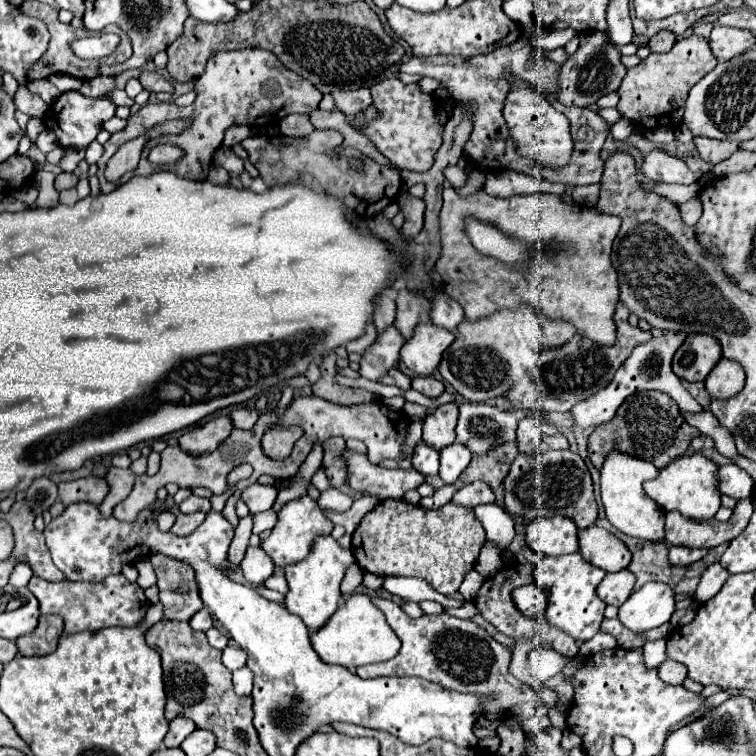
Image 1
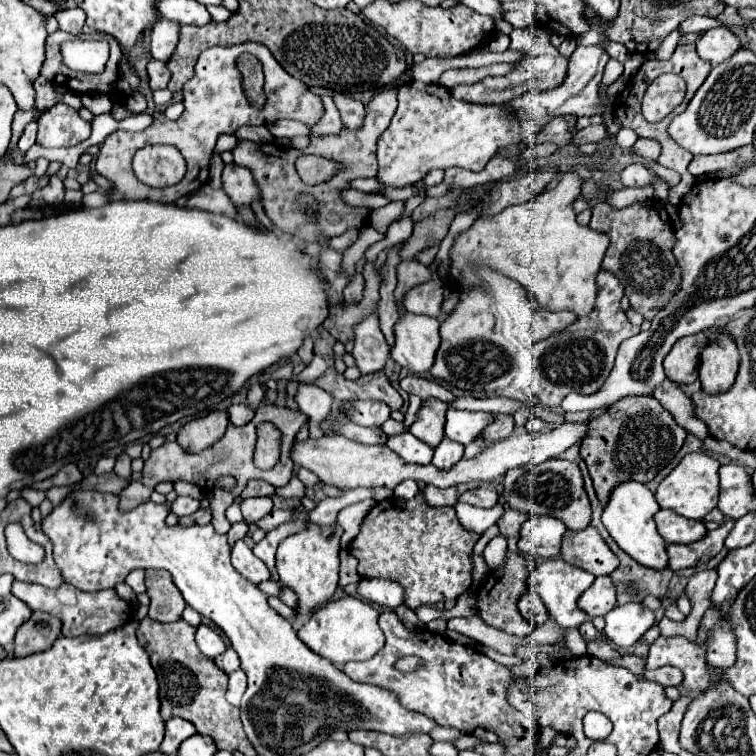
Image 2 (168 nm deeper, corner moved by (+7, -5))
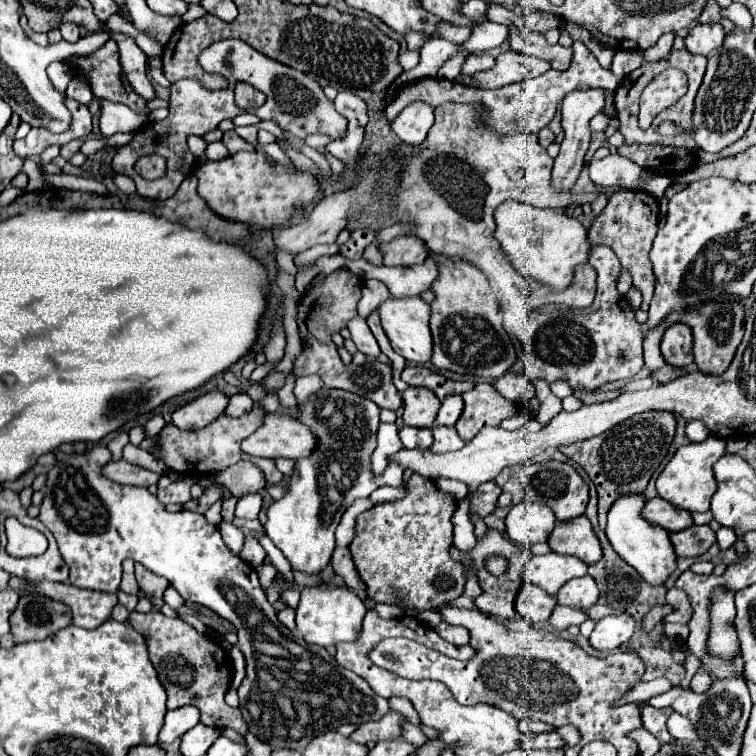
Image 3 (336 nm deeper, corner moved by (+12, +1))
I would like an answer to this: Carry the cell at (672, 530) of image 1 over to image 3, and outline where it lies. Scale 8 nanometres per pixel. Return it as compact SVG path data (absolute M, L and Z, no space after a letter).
M658 496L646 502L642 516L648 522L658 524L668 532L680 532L680 530L686 530L688 526L692 526L692 514L688 510L680 510Z

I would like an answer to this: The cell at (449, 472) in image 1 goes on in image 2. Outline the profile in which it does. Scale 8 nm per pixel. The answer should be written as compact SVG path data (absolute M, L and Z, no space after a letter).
M443 438L441 444L435 448L431 464L435 464L437 468L451 468L461 458L463 458L463 444L457 444L449 438Z

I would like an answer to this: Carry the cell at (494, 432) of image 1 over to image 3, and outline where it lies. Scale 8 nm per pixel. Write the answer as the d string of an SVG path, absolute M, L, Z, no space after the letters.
M448 396L448 398L442 400L436 424L440 424L440 426L456 426L462 412L464 412L462 396Z

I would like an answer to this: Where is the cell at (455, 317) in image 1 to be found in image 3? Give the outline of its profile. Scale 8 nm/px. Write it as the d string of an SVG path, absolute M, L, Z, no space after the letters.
M428 256L426 262L420 266L396 266L396 268L374 266L366 258L348 260L346 266L360 278L376 278L384 282L390 294L396 298L420 296L422 292L430 290L438 272L434 256Z

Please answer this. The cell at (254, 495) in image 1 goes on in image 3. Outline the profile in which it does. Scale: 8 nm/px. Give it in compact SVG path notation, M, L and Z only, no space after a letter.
M246 494L246 496L238 498L236 516L238 516L238 518L254 520L254 518L258 518L260 508L262 508L262 496L260 496L260 494Z

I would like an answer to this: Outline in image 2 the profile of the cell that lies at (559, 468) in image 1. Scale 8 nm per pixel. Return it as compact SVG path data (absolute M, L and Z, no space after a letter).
M553 458L539 466L513 468L505 474L503 486L505 486L505 498L509 506L523 514L555 516L573 532L587 528L591 522L591 504L583 488L581 470L575 462Z

